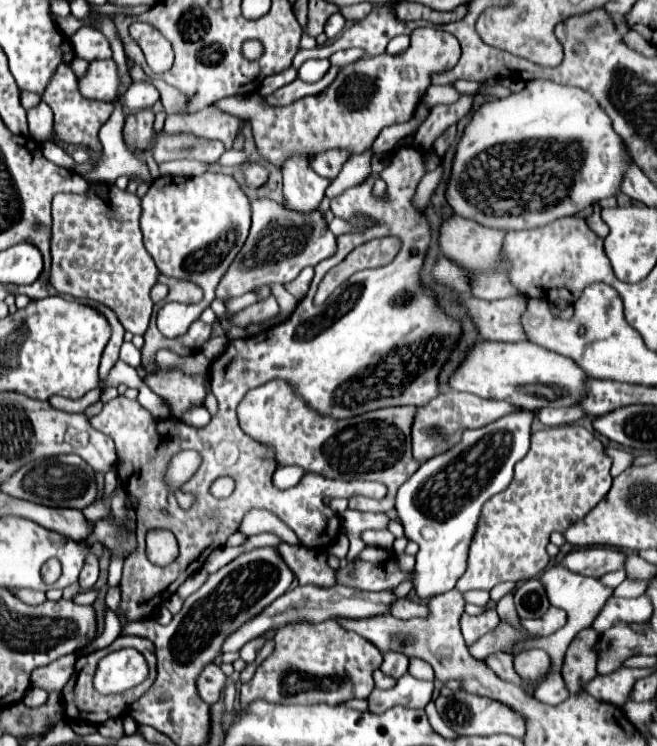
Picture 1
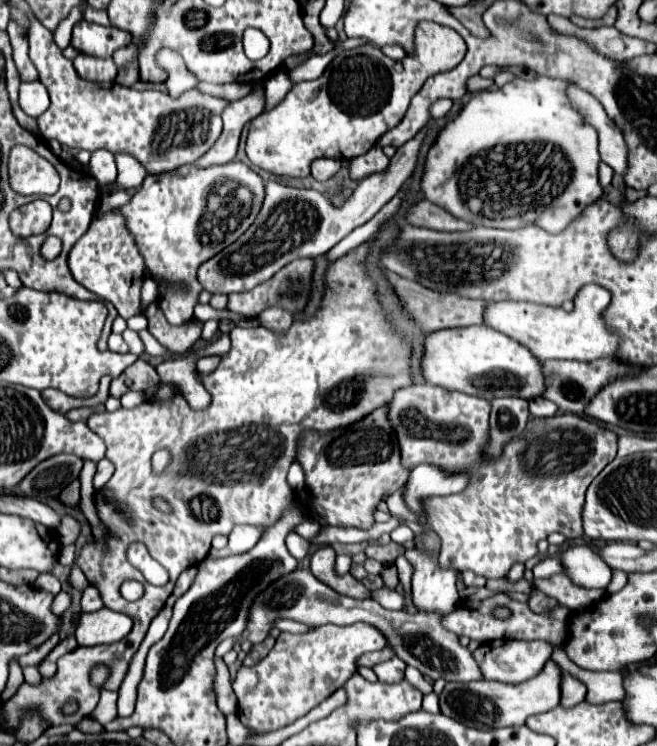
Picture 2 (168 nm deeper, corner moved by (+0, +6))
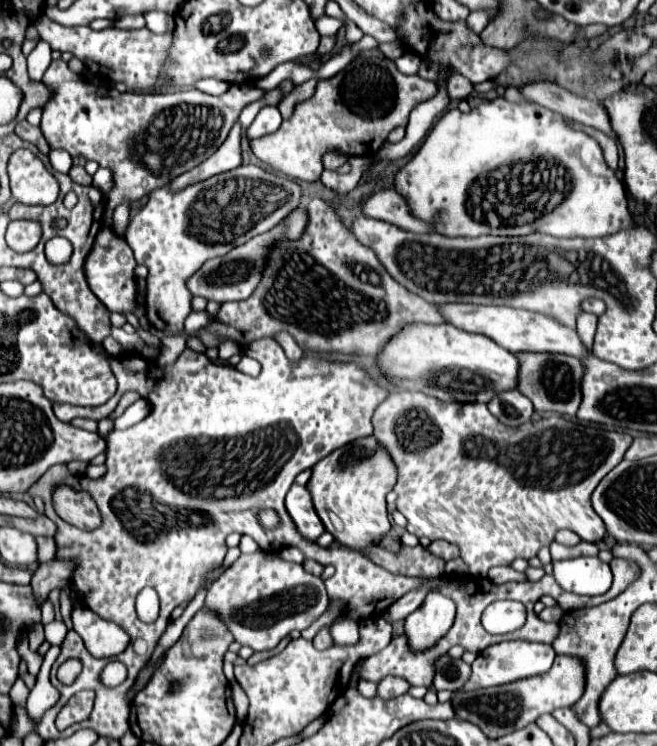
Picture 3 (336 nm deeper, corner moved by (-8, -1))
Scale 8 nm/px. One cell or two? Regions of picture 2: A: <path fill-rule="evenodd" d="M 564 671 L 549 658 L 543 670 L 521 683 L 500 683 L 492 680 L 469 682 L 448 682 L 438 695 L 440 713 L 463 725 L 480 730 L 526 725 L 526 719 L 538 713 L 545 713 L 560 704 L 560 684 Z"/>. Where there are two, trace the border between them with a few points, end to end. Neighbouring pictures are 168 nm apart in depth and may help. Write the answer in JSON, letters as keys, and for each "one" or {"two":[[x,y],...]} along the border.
{"A":"one"}

